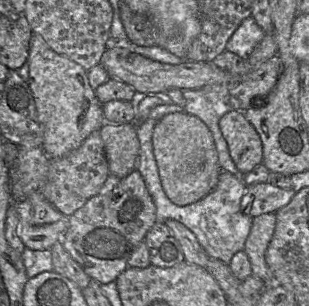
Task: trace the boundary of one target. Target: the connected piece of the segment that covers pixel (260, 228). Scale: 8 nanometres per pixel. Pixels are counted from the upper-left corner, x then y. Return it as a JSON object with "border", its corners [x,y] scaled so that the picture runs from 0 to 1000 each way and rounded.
{"border":[[[854,696],[819,712],[786,814],[812,859],[816,899],[845,912],[854,922],[858,941],[903,931],[887,915],[887,902],[858,853],[858,827],[880,781],[890,739],[890,696]]]}

